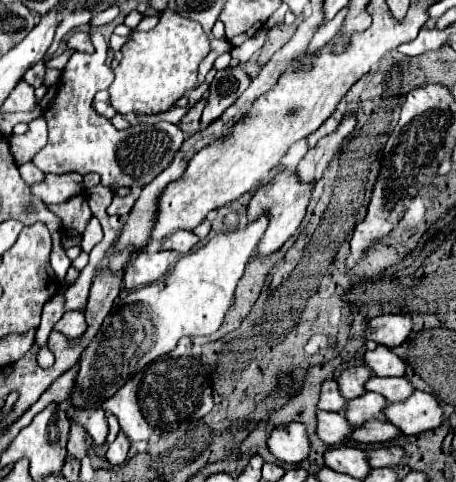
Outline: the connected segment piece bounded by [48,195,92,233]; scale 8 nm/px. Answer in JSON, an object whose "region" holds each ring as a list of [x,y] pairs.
{"region":[[[76,195],[72,199],[68,199],[66,203],[60,205],[48,205],[52,213],[56,213],[62,219],[62,225],[66,231],[76,229],[76,231],[84,231],[84,227],[88,225],[92,213],[88,207],[88,199],[86,195]]]}

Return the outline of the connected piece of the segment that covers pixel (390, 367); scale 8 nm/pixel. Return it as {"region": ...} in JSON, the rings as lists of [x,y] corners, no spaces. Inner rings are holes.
{"region":[[[376,345],[376,349],[366,351],[364,353],[364,365],[378,377],[404,375],[404,361],[384,345]]]}

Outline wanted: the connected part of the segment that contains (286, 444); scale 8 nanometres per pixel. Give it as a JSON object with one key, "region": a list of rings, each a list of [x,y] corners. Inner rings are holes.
{"region":[[[288,423],[286,427],[276,427],[266,439],[268,451],[282,463],[300,463],[308,457],[310,441],[304,423]]]}

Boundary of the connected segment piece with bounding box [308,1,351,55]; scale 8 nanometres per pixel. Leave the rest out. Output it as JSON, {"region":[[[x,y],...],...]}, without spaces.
{"region":[[[351,1],[345,6],[341,11],[339,11],[332,19],[332,21],[328,21],[324,23],[318,31],[313,36],[310,44],[309,44],[309,54],[314,54],[314,52],[318,51],[318,49],[322,48],[326,43],[331,41],[333,37],[339,32],[343,20],[348,12],[349,5]]]}

